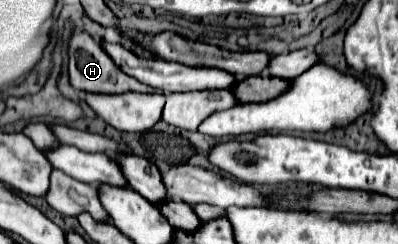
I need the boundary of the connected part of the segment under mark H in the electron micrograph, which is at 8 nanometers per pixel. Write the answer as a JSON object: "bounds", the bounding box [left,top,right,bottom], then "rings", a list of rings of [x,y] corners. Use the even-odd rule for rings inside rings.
{"bounds":[69,32,165,94],"rings":[[[87,32],[73,34],[69,42],[69,78],[75,90],[89,92],[89,94],[125,94],[125,92],[139,92],[139,94],[165,94],[159,88],[151,88],[147,84],[141,84],[133,76],[121,72],[115,62],[109,58],[109,54],[101,48],[97,40],[93,40]]]}

